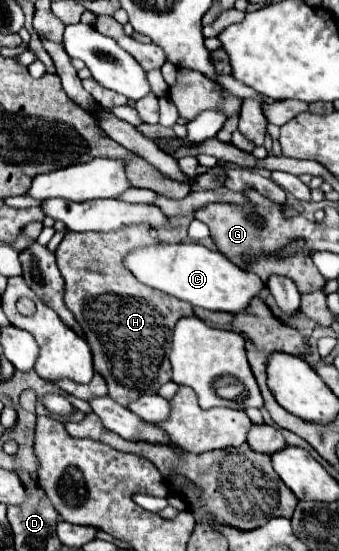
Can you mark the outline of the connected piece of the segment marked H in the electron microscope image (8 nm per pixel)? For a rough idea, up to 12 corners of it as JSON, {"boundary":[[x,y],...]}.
{"boundary":[[147,224],[69,232],[65,306],[121,406],[171,380],[191,304],[123,266]]}

